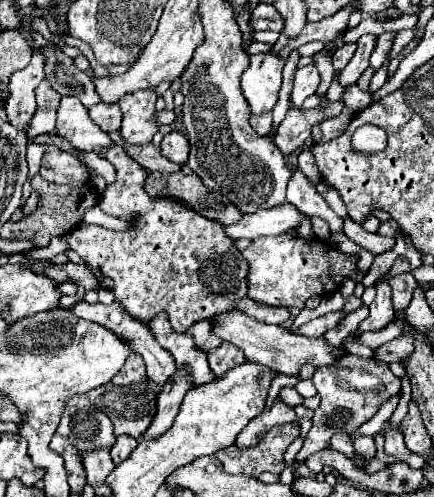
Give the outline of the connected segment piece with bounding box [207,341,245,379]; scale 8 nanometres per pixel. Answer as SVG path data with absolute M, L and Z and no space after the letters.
M223 341L217 349L211 349L207 353L207 359L209 359L209 365L211 365L211 371L213 371L215 379L219 379L229 369L233 369L233 365L241 365L245 361L245 355L239 347Z

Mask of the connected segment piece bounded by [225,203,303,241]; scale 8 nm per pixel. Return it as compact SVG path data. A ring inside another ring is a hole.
M291 203L271 207L271 209L259 209L251 215L243 215L237 223L227 225L225 233L229 237L237 239L257 239L265 235L281 235L289 229L295 229L301 221L303 213L299 213Z

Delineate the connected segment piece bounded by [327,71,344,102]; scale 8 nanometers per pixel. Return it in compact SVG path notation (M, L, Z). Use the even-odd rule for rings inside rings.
M337 71L335 72L333 81L331 82L331 85L327 91L327 98L331 102L344 101L344 98L343 98L344 89L341 87L341 85L337 81L338 73L339 72L337 72Z

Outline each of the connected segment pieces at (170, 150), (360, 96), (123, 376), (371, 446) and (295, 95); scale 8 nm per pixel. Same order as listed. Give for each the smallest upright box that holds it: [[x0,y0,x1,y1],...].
[[161,131,189,163],[345,85,371,113],[111,353,145,385],[353,435,375,461],[291,65,319,107]]

